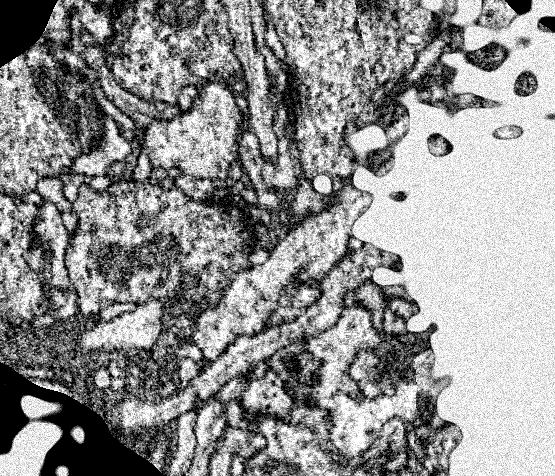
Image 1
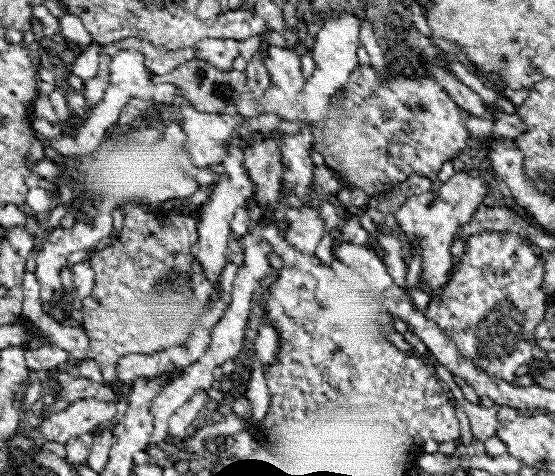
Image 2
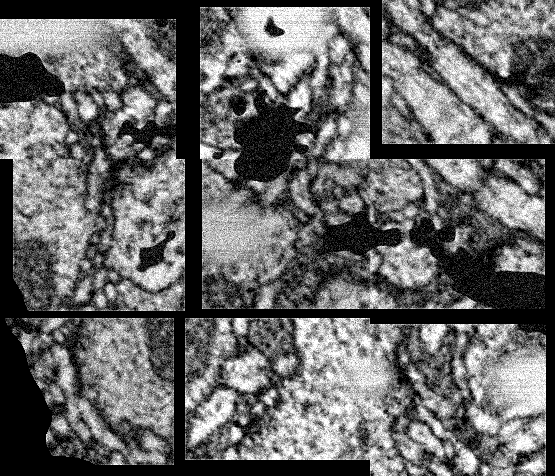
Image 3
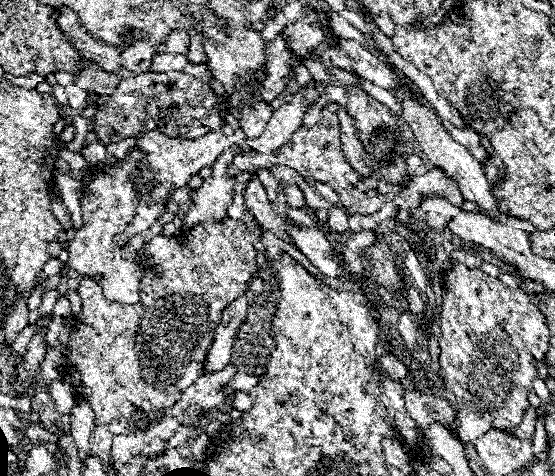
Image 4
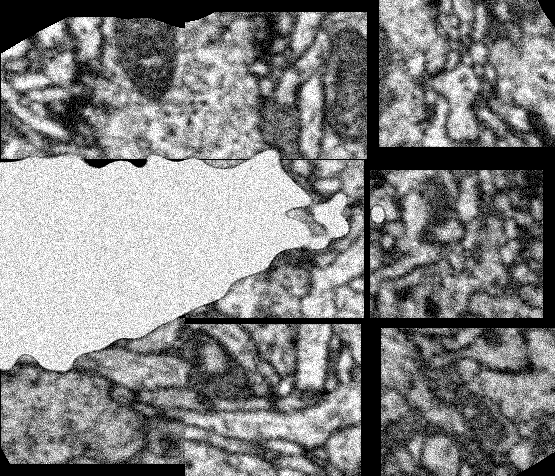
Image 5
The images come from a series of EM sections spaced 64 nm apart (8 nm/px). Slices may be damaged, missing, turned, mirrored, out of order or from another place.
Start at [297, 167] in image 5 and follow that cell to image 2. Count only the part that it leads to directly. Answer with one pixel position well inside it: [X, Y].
[235, 255]

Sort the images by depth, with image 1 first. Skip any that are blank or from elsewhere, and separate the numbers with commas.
1, 2, 5, 4, 3

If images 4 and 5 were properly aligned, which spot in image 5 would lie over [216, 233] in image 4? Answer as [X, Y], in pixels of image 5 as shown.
[356, 190]

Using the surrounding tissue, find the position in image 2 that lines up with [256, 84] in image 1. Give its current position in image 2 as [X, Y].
[405, 310]

